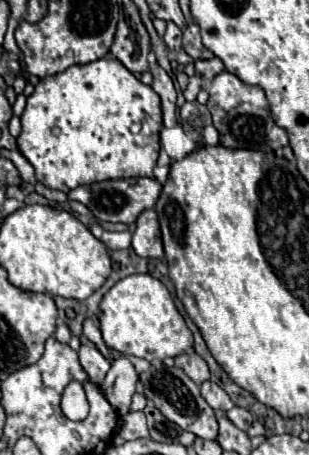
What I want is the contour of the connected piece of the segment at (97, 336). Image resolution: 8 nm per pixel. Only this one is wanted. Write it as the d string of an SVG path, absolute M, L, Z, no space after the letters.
M86 319L83 323L83 334L96 345L106 359L110 359L109 348L102 338L102 334L93 319Z

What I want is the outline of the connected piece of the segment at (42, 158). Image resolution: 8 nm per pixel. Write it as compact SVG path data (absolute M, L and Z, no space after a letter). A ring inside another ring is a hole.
M102 58L86 66L70 66L58 76L40 80L34 88L34 94L28 98L20 122L22 134L18 136L18 148L34 166L38 182L54 190L68 192L76 186L108 178L152 176L152 170L156 166L160 150L158 132L162 128L160 98L150 86L142 84L114 58ZM134 122L142 124L142 130L138 134L130 132L130 126Z

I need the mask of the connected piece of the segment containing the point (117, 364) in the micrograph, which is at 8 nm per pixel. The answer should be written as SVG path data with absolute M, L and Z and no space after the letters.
M126 356L116 358L102 382L102 392L120 416L128 414L132 394L136 392L136 382L138 372L134 370L132 362Z

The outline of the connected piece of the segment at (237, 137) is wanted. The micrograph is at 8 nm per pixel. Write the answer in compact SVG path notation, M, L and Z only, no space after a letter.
M224 70L212 80L208 92L210 98L206 106L212 114L216 130L220 132L220 144L228 148L250 148L258 152L272 152L288 144L288 134L270 116L270 104L260 86L244 84L236 74Z

